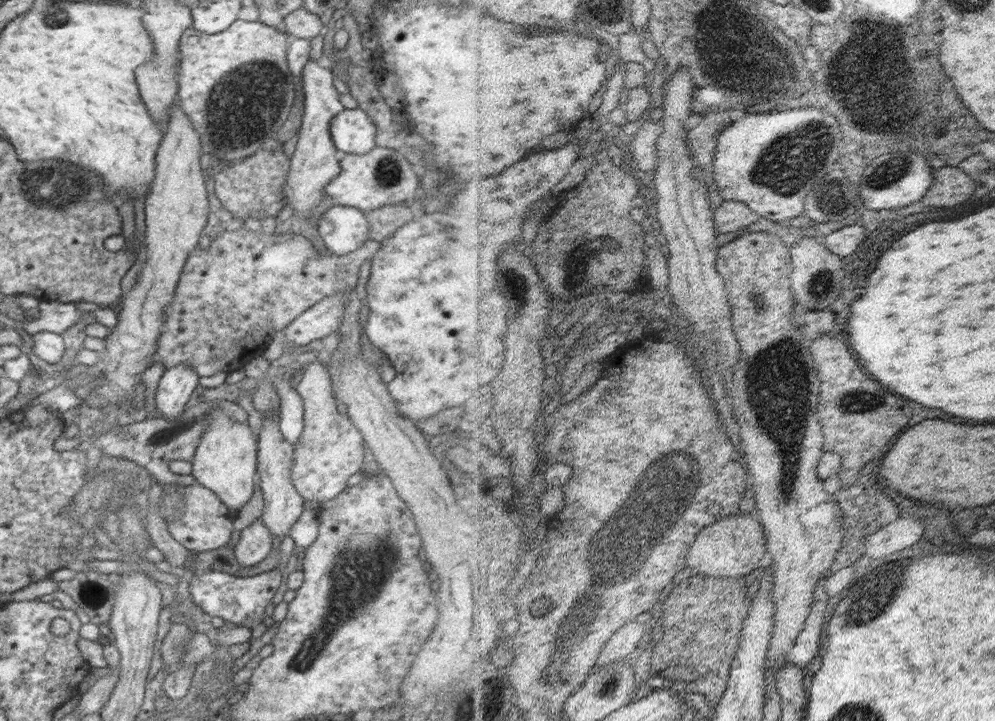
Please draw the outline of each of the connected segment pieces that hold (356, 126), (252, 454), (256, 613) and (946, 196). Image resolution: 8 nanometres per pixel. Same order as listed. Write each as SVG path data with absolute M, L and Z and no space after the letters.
M358 106L333 116L330 130L330 138L340 154L367 154L376 147L377 126Z
M214 408L212 410L211 423L207 424L202 433L195 455L192 457L192 463L191 475L196 482L215 492L234 517L248 500L253 499L254 488L258 484L254 481L254 476L257 473L257 436L250 428L248 422L237 422L236 419L222 414L220 408Z
M279 569L264 571L252 577L236 577L222 571L207 571L204 575L188 579L189 591L203 610L204 614L217 616L225 622L237 624L238 627L254 628L264 619L264 610L274 601L278 587L282 584Z
M939 168L934 170L934 183L922 204L926 206L954 206L964 202L976 190L974 180L960 168Z

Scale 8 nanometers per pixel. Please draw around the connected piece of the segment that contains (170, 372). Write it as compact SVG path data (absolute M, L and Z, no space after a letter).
M182 364L166 369L156 390L155 407L160 412L159 417L168 420L180 418L199 380L200 376L190 365Z

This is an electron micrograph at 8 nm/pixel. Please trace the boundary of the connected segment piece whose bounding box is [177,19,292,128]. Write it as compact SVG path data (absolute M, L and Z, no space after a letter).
M242 19L235 20L224 32L218 34L206 34L202 31L194 29L192 26L183 32L181 43L179 44L180 71L177 76L178 91L177 100L182 111L192 116L188 116L195 128L206 128L208 126L208 98L210 92L214 90L214 86L232 70L238 70L238 66L242 64L254 64L254 62L272 62L272 64L280 64L286 68L287 50L289 49L292 37L287 32L279 31L276 27L268 26L258 21L246 21Z

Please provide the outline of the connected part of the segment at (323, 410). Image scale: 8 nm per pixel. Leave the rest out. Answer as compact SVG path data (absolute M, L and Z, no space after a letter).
M312 360L300 383L296 387L304 406L305 428L295 443L294 464L291 473L292 486L304 501L313 500L316 504L336 498L348 487L348 479L361 471L370 476L372 469L363 462L367 450L362 433L354 426L348 415L338 412L338 402L332 395L330 376L326 368Z

